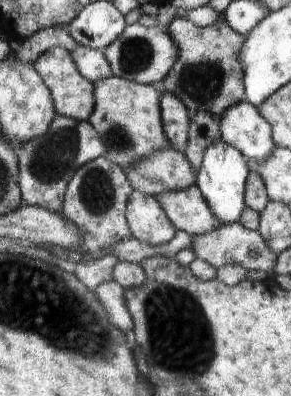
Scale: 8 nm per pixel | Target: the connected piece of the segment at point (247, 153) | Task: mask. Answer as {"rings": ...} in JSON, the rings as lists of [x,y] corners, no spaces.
{"rings":[[[245,99],[218,117],[221,138],[250,161],[263,162],[275,148],[271,125]]]}

